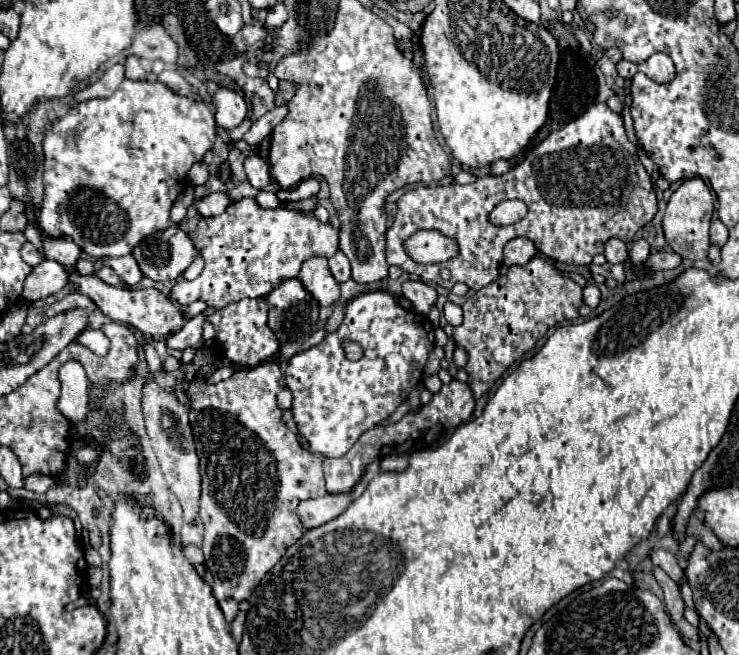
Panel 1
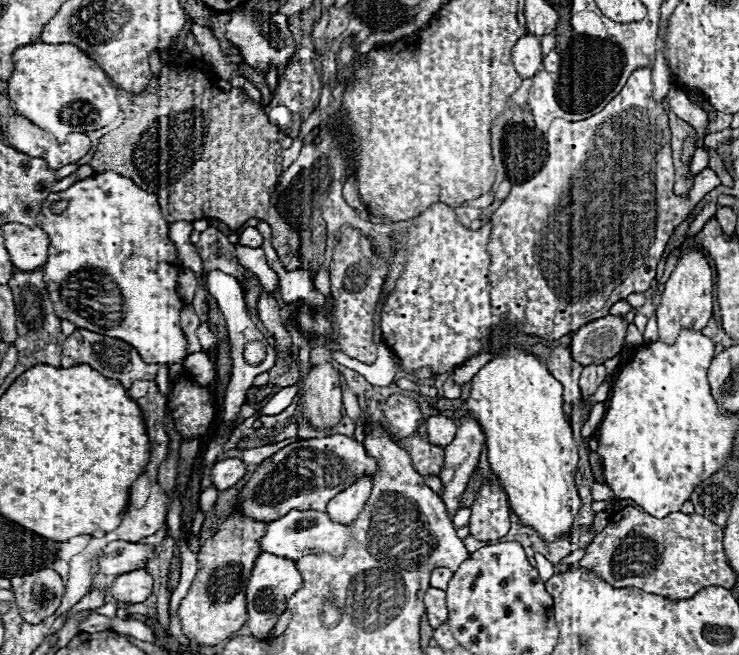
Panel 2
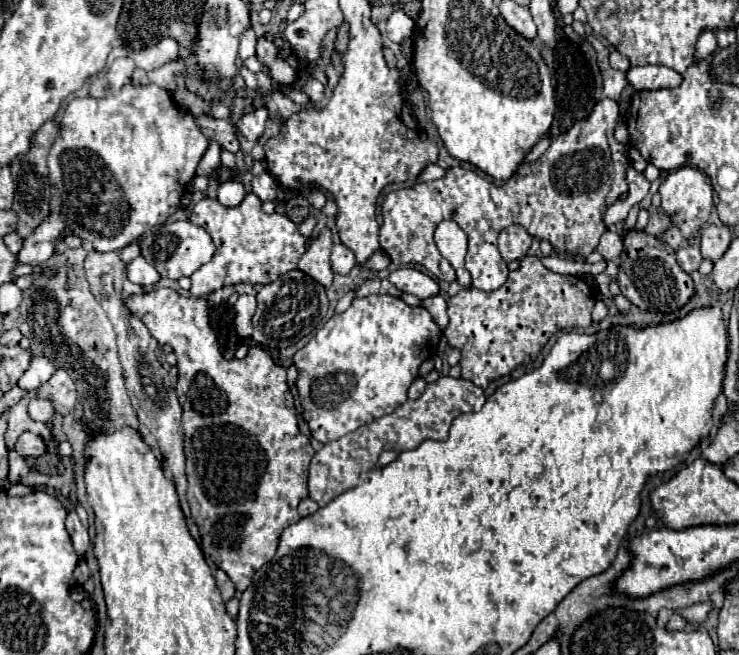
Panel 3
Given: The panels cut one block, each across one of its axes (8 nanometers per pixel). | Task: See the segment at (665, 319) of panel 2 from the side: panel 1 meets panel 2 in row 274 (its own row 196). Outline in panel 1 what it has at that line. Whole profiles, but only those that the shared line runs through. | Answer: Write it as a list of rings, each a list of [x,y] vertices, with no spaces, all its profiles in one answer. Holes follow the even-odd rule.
[[[698,176],[684,180],[670,196],[666,212],[664,212],[662,222],[664,222],[666,242],[672,246],[672,250],[676,254],[684,256],[686,260],[704,260],[708,256],[708,248],[710,248],[708,228],[710,228],[712,214],[714,214],[714,204],[712,204],[712,194],[710,194],[710,188],[706,186],[706,182]]]

